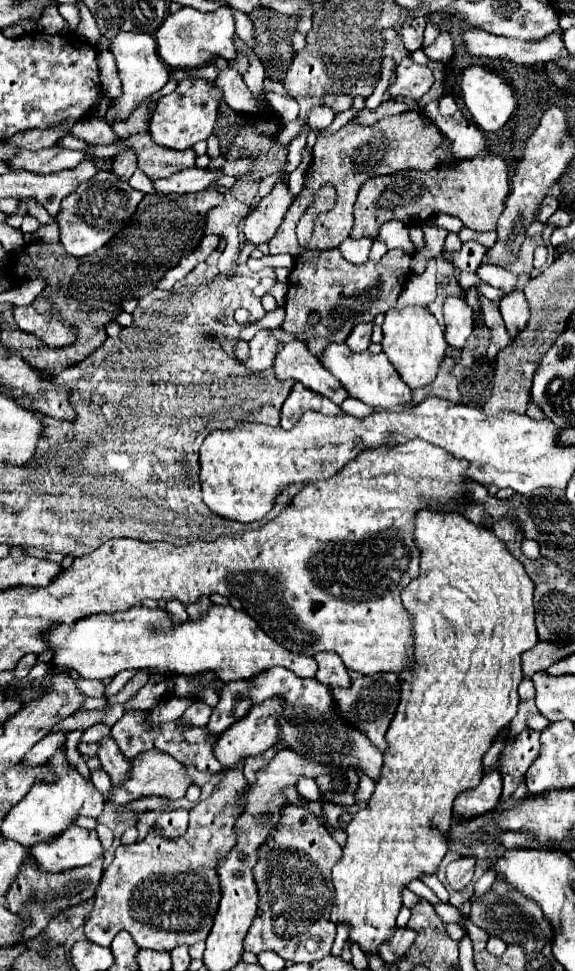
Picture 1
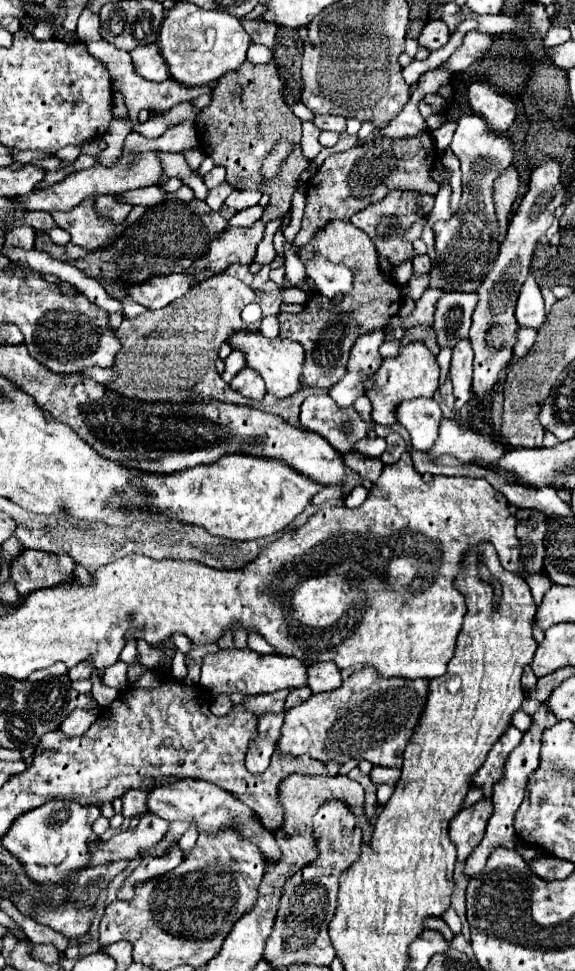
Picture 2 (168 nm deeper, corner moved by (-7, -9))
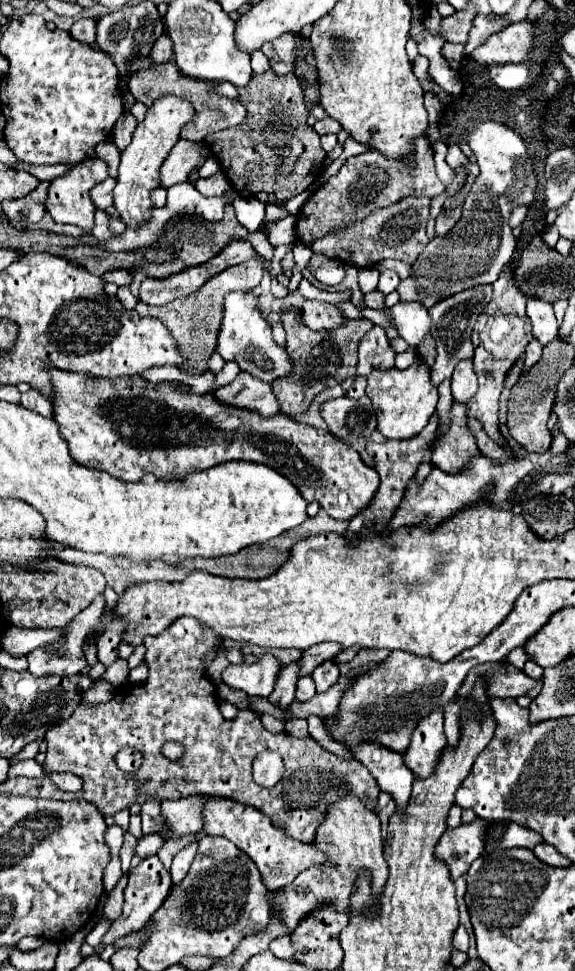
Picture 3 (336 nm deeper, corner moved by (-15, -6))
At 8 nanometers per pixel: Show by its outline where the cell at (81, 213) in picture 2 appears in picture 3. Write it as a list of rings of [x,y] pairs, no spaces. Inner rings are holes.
[[[90,159],[84,161],[80,165],[76,165],[74,169],[70,169],[66,175],[56,177],[50,181],[48,187],[48,197],[46,197],[46,211],[52,215],[52,219],[56,223],[70,223],[70,225],[78,225],[82,227],[86,233],[92,231],[94,227],[94,205],[92,199],[88,195],[88,191],[98,185],[100,181],[104,181],[108,177],[108,165],[104,161],[98,159]]]

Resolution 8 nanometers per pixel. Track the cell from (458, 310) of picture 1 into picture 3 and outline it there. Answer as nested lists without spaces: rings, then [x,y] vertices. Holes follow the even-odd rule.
[[[460,361],[452,375],[452,401],[466,405],[478,389],[476,373],[472,369],[472,361]]]

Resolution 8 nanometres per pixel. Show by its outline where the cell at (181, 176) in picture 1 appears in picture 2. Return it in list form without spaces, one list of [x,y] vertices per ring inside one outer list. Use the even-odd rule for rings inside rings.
[[[152,184],[152,188],[138,188],[138,190],[128,190],[120,194],[120,200],[128,204],[140,204],[140,206],[156,206],[164,202],[168,196],[166,190],[162,190],[158,184]]]

